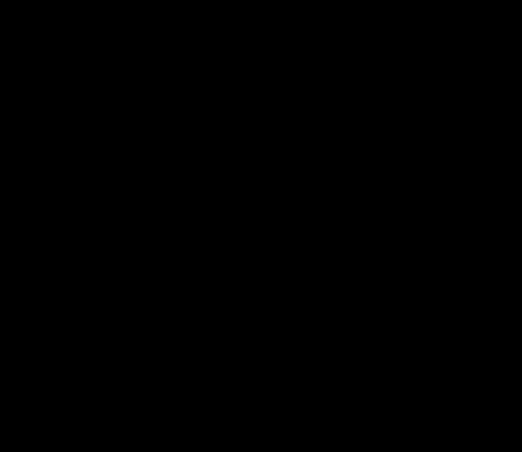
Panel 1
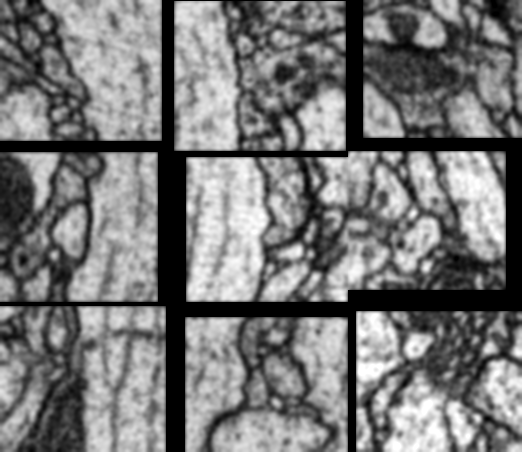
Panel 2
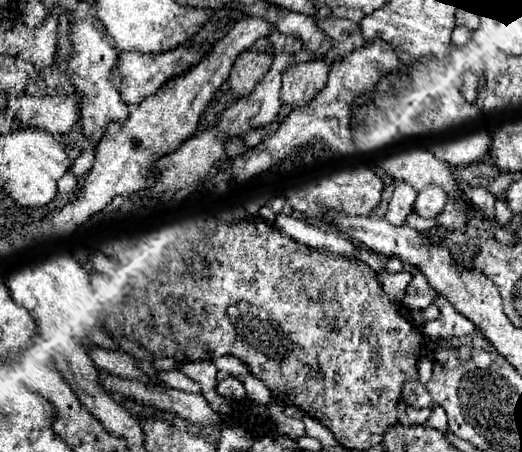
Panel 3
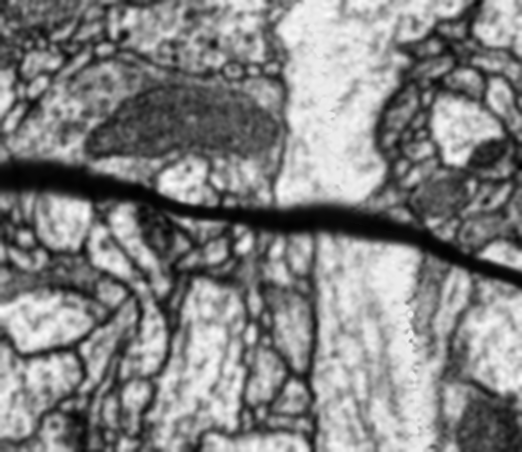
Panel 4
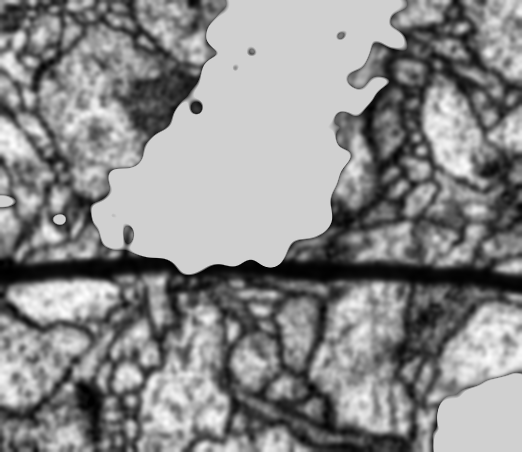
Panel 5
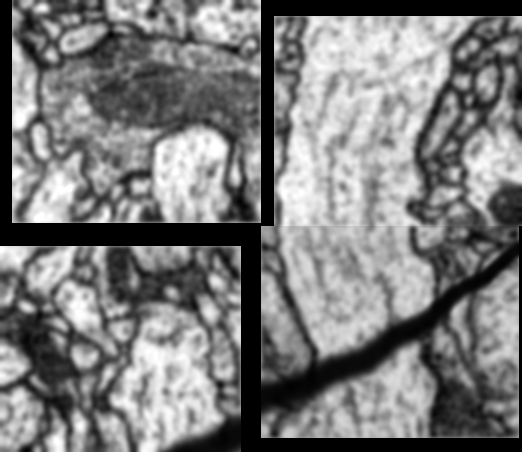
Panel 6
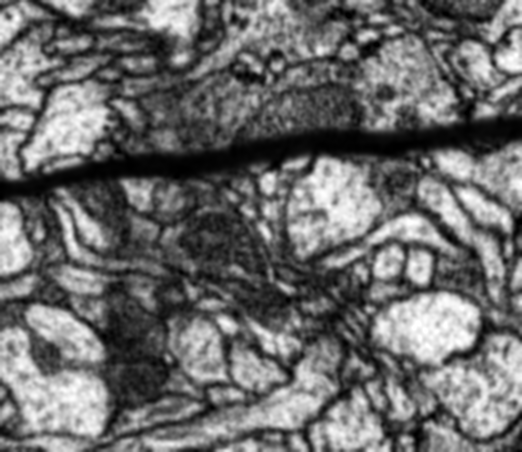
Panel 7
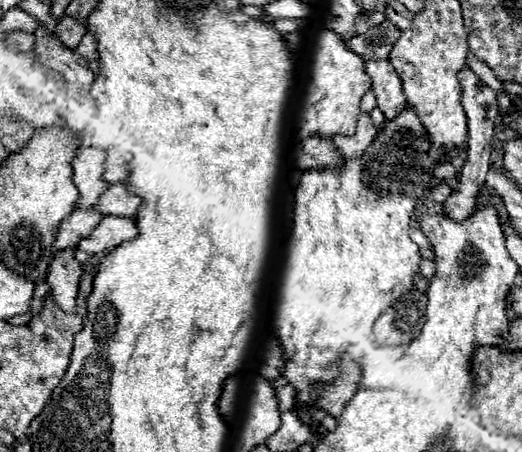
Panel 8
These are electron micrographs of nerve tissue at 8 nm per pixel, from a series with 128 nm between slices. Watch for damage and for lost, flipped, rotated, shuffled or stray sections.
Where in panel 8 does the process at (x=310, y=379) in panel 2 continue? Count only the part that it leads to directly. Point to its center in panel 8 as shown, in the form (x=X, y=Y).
(x=351, y=250)

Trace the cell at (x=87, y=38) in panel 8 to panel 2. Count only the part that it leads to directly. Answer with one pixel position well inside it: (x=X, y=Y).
(x=43, y=24)

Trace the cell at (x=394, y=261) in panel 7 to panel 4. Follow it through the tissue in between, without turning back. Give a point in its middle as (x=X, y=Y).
(x=101, y=343)

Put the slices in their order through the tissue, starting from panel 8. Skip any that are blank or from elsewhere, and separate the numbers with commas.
8, 2, 6, 4, 5, 7, 3

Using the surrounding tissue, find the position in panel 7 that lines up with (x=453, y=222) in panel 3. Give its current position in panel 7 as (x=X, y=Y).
(x=451, y=230)

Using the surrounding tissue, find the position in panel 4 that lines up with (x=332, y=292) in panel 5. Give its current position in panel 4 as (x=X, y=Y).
(x=340, y=311)

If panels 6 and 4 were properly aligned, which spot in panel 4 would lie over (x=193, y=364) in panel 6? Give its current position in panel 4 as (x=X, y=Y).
(x=232, y=312)

